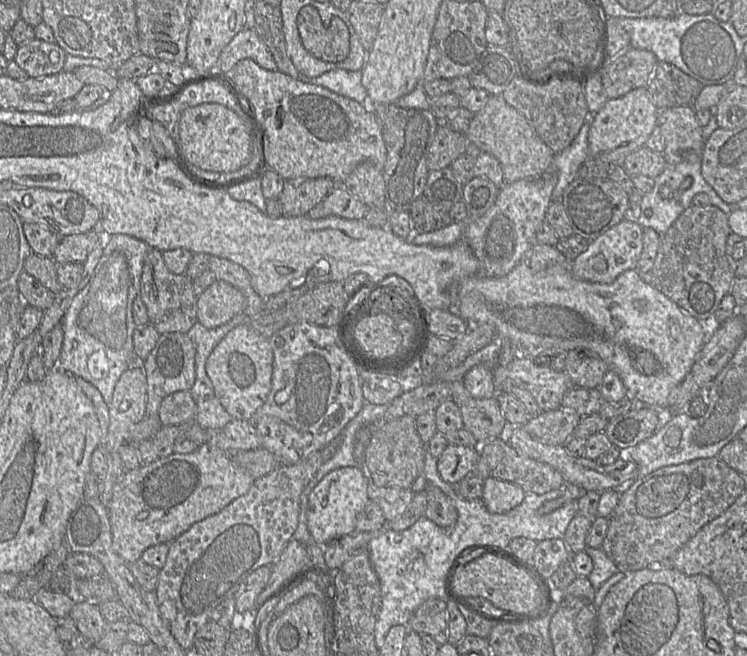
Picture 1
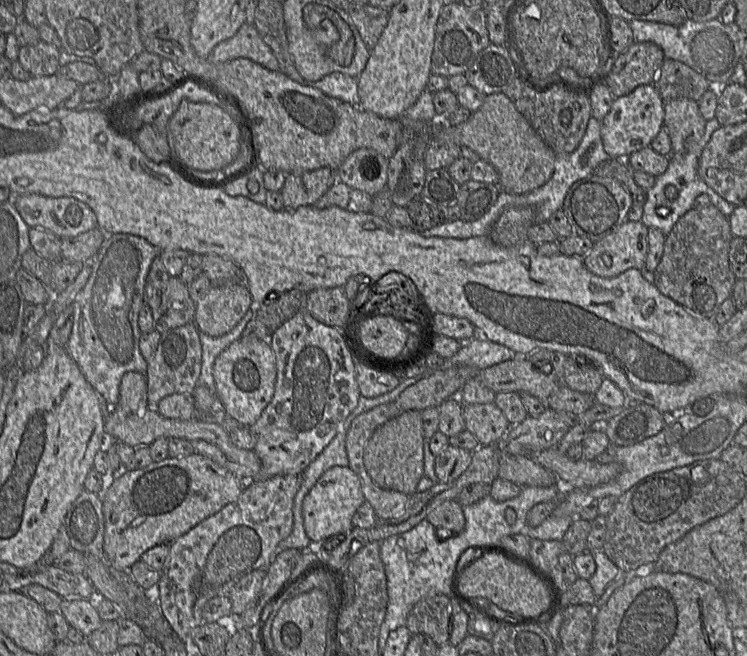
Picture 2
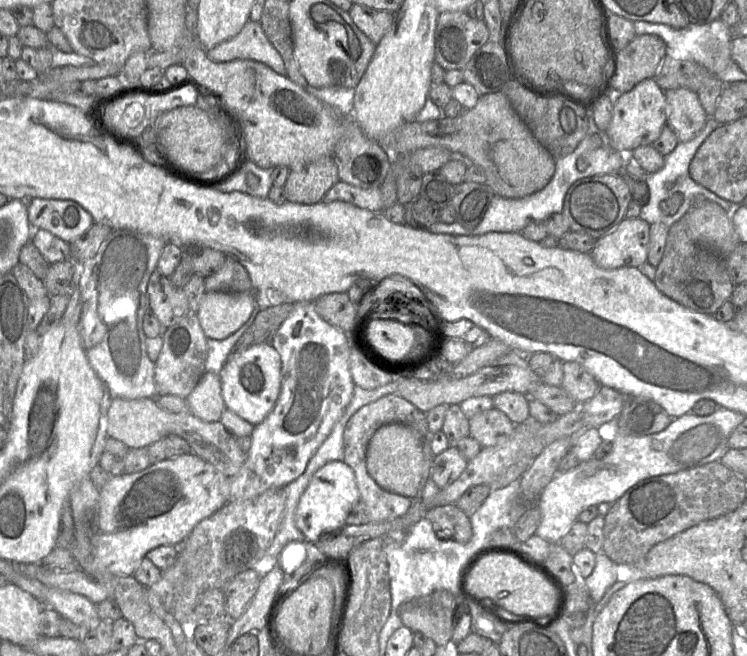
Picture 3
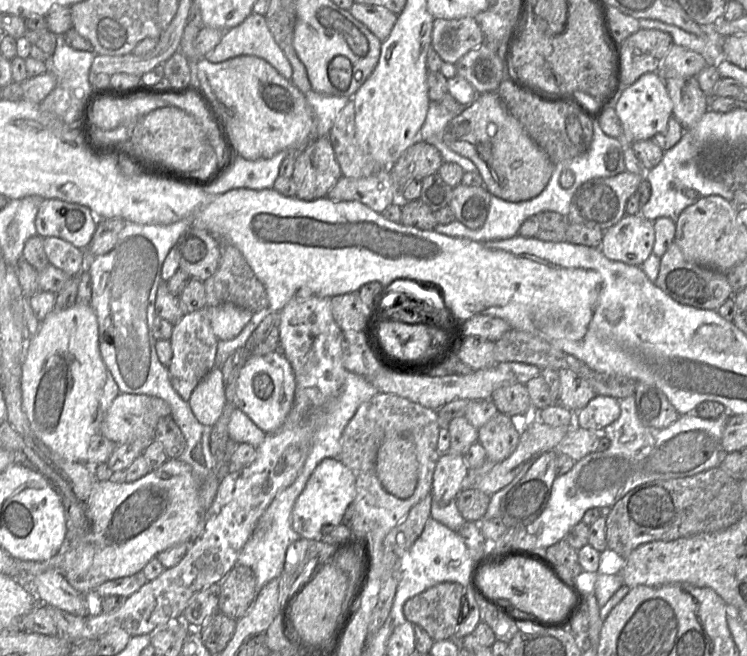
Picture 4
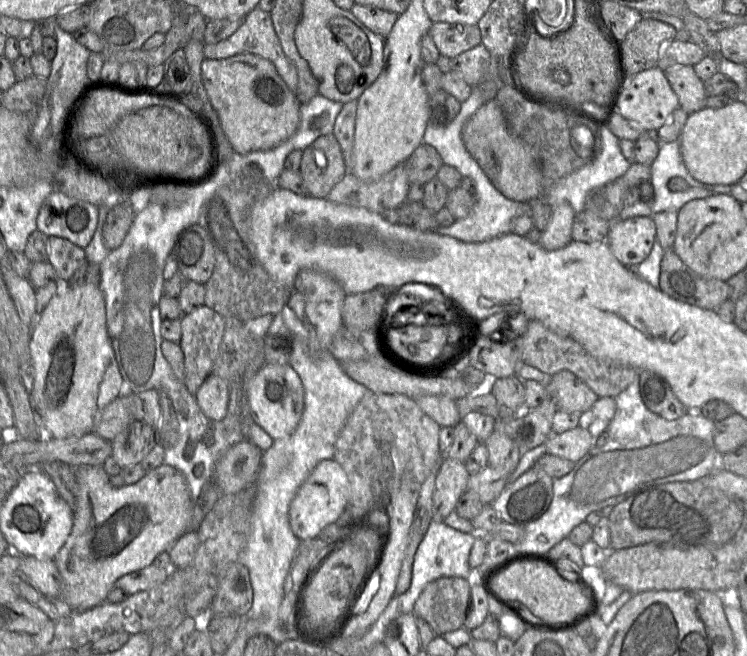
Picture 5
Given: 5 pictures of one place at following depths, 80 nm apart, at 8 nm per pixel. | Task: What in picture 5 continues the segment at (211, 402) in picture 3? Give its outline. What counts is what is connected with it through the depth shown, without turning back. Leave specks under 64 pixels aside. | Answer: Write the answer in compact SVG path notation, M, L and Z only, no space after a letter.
M210 374L196 391L195 400L210 420L222 420L227 413L229 391L228 383L222 378Z

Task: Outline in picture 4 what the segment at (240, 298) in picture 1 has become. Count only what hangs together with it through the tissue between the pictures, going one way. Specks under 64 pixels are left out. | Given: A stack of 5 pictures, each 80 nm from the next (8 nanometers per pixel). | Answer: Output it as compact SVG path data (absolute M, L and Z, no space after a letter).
M232 303L205 307L212 330L216 337L228 341L236 337L253 317L250 310L240 308Z

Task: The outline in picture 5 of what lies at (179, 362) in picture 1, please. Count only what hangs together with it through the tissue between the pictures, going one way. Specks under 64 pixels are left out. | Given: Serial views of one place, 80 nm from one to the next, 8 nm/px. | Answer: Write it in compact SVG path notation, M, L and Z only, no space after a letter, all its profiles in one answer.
M205 304L181 317L182 335L179 345L184 354L185 378L183 383L192 395L195 395L203 381L211 374L225 325L226 319Z

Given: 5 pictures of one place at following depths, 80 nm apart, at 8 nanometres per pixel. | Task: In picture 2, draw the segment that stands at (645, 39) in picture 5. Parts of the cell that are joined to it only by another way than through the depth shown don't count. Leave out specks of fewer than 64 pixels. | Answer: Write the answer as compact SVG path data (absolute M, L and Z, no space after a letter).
M634 42L624 52L617 54L612 71L606 80L613 97L625 96L640 85L653 84L664 59L662 49L652 42Z

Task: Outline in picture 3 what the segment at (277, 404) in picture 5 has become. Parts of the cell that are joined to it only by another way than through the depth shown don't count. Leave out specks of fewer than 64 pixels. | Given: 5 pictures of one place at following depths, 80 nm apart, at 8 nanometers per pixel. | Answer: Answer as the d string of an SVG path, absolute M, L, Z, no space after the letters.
M270 343L256 344L240 352L230 353L219 372L222 397L226 409L256 426L273 410L281 389L281 358Z

